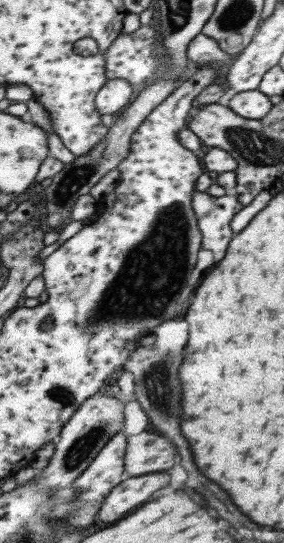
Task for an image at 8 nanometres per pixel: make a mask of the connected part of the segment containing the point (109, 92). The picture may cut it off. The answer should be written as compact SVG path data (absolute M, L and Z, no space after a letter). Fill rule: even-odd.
M112 79L98 93L97 107L102 114L116 114L136 98L136 88L124 79Z

